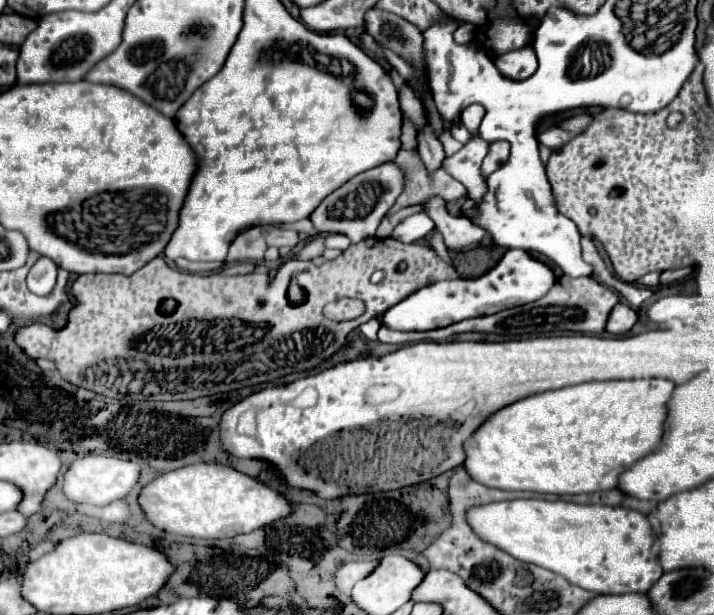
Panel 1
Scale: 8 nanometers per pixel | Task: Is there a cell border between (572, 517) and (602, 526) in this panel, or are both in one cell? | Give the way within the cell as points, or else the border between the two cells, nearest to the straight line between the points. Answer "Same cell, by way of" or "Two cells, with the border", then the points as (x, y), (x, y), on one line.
Same cell, by way of (595, 521)

